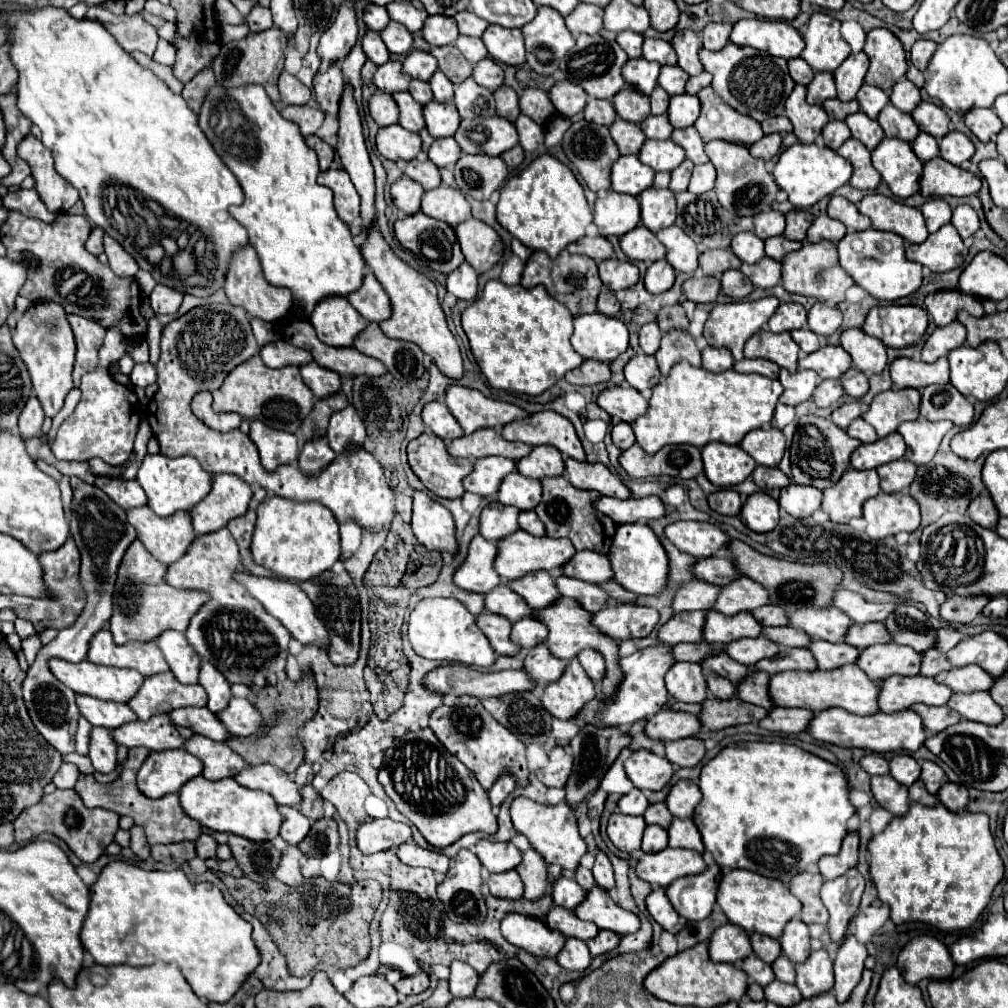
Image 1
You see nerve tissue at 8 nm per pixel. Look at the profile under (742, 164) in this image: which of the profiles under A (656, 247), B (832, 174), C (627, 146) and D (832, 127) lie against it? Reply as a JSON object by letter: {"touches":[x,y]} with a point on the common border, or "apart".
{"A":"apart","B":{"touches":[775,181]},"C":"apart","D":"apart"}

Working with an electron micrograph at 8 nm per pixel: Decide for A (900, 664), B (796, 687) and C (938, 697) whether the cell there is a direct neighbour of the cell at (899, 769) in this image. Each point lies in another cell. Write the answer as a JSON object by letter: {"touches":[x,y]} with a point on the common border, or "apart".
{"A":"apart","B":"apart","C":"apart"}

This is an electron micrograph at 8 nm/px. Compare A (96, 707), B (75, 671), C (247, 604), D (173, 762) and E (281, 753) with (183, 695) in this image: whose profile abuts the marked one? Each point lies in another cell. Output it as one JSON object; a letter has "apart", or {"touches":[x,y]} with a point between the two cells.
{"A":{"touches":[132,710]},"B":{"touches":[137,690]},"C":"apart","D":"apart","E":"apart"}

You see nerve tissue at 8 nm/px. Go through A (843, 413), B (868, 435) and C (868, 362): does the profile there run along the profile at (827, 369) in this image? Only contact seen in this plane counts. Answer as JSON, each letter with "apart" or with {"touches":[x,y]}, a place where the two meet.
{"A":"apart","B":"apart","C":{"touches":[847,352]}}

